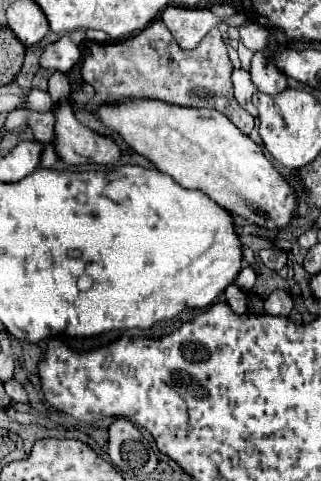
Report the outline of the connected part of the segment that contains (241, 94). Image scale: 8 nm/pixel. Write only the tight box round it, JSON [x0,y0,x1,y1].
[231,68,257,116]

